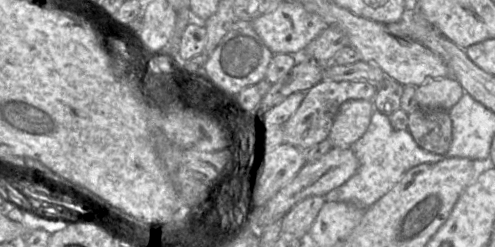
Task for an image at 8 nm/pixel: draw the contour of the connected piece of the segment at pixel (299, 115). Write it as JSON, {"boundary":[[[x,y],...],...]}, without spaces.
{"boundary":[[[321,80],[305,92],[305,97],[297,111],[282,125],[284,143],[301,150],[308,150],[328,138],[335,116],[345,101],[350,99],[372,100],[377,90],[378,88],[374,84],[367,81]]]}

